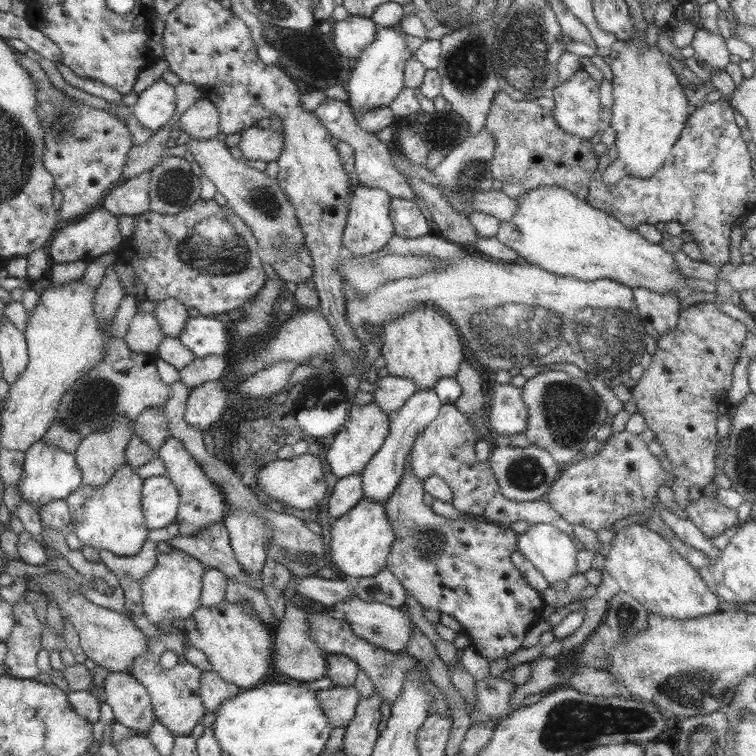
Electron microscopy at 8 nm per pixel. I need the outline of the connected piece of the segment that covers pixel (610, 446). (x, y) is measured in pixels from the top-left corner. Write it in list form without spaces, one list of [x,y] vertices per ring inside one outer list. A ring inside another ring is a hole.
[[[624,430],[611,433],[596,454],[588,455],[575,464],[562,467],[561,474],[546,493],[548,505],[565,522],[593,531],[601,528],[611,530],[617,520],[638,514],[641,517],[640,524],[665,538],[679,556],[690,560],[696,570],[704,566],[712,566],[713,561],[705,554],[694,551],[678,540],[655,511],[659,487],[671,488],[675,478],[670,473],[663,472],[659,461],[649,453],[641,439],[639,434]],[[644,515],[647,516],[646,520],[642,519]]]

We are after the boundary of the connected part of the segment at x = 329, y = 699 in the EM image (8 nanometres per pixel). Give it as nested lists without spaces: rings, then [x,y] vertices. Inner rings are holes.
[[[333,685],[331,688],[318,690],[315,694],[323,712],[330,720],[331,727],[346,726],[354,717],[354,710],[360,699],[358,689],[354,685],[346,687]]]

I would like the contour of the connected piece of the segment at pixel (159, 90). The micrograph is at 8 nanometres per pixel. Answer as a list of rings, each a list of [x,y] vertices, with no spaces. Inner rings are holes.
[[[155,81],[150,87],[138,94],[132,113],[141,127],[155,134],[161,124],[165,124],[175,110],[173,86]]]

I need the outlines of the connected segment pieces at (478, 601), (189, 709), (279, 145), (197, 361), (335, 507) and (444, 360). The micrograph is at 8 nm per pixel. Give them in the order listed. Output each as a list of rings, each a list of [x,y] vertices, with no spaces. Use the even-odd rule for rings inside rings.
[[[410,454],[406,456],[406,471],[403,472],[402,482],[398,484],[393,495],[389,500],[384,502],[386,508],[386,517],[389,518],[390,524],[393,526],[394,533],[397,538],[394,540],[394,545],[390,549],[390,555],[386,558],[386,569],[393,573],[393,576],[401,583],[401,586],[409,592],[423,609],[437,611],[440,614],[447,614],[452,616],[459,626],[461,626],[461,633],[467,636],[471,640],[471,645],[479,653],[479,656],[486,658],[488,661],[506,658],[509,654],[515,652],[521,647],[521,641],[527,630],[531,629],[534,624],[539,620],[540,615],[543,612],[544,601],[540,597],[538,592],[535,592],[525,582],[525,579],[521,577],[521,573],[515,567],[513,563],[509,561],[509,556],[518,547],[518,535],[513,530],[505,530],[503,528],[497,528],[497,526],[491,526],[491,523],[483,524],[483,522],[473,522],[473,519],[467,520],[448,520],[441,516],[434,514],[429,507],[425,506],[422,502],[422,482],[419,482],[413,472],[411,472]]]
[[[178,630],[173,634],[163,633],[157,637],[147,638],[146,651],[135,658],[133,666],[126,668],[127,672],[148,692],[156,721],[165,726],[173,736],[189,735],[189,730],[197,724],[197,720],[205,712],[201,706],[201,670],[191,666],[183,658],[183,640],[185,637],[183,631]],[[165,650],[171,650],[177,656],[176,664],[170,669],[164,669],[159,665],[159,656]]]
[[[250,126],[241,132],[241,140],[237,145],[242,153],[243,160],[263,160],[263,162],[275,162],[282,154],[285,147],[282,132],[262,130],[256,126]]]
[[[207,355],[194,357],[185,368],[178,371],[180,381],[188,388],[199,386],[204,382],[217,381],[222,378],[226,360],[222,356]]]
[[[360,474],[347,476],[337,480],[327,503],[327,521],[339,519],[346,515],[359,500],[363,498],[362,477]]]
[[[413,307],[404,315],[399,315],[381,330],[382,346],[380,355],[386,360],[385,368],[391,376],[414,380],[418,390],[432,389],[438,378],[453,377],[463,360],[463,348],[457,330],[436,308]]]

